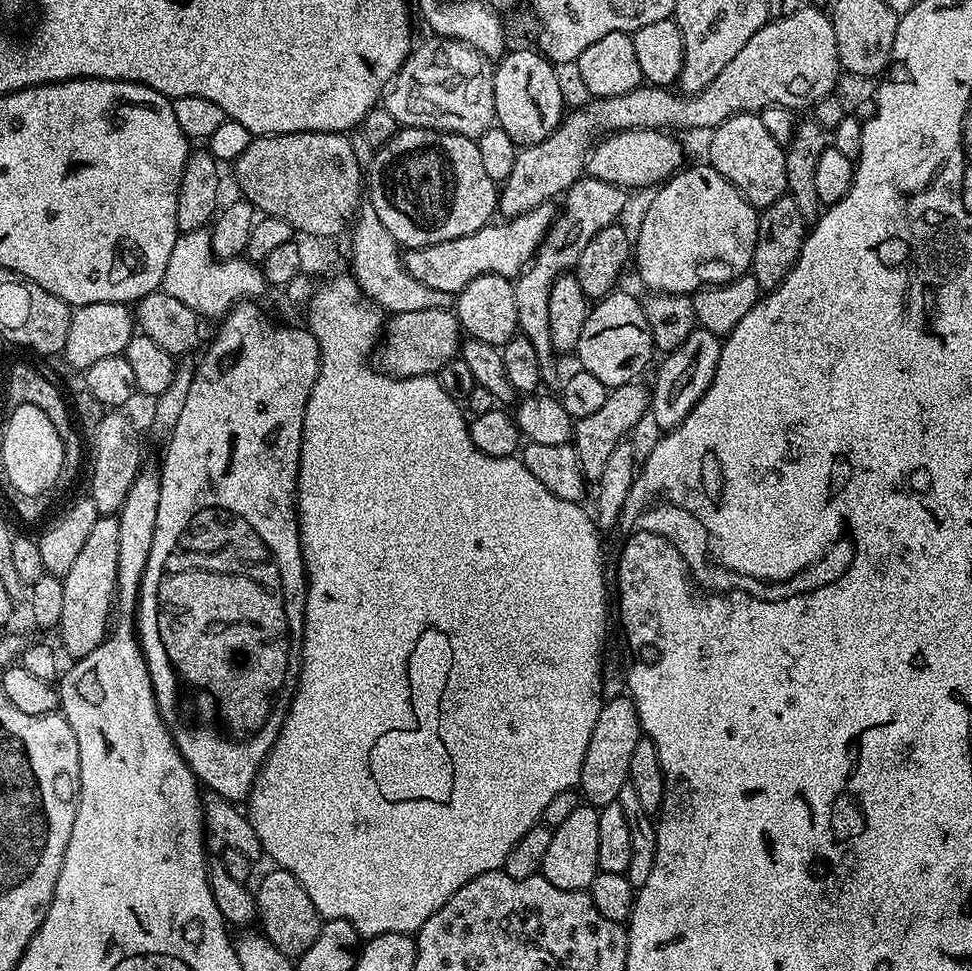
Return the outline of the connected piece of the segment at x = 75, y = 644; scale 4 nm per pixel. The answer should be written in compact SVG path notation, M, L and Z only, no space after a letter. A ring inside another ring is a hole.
M102 516L90 529L86 543L78 554L78 559L72 565L70 574L62 577L64 585L64 605L62 605L62 618L58 635L59 647L79 658L90 654L100 644L110 631L108 615L113 615L114 601L116 599L116 583L118 582L118 524L116 516Z

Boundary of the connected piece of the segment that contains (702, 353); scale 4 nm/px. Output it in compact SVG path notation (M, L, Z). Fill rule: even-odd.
M697 326L678 346L678 350L667 353L656 372L656 381L651 381L650 391L652 402L650 410L654 414L655 421L662 430L677 428L684 421L686 414L694 410L696 403L706 394L714 374L718 370L718 358L722 347L721 337L710 334L710 330Z

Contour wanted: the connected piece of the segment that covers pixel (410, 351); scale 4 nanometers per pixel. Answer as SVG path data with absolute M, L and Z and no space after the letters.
M432 308L426 310L411 311L410 313L398 313L387 321L382 333L382 347L378 352L378 360L382 363L383 371L397 377L406 376L430 376L439 373L446 362L457 359L462 343L462 329L456 321L455 311L448 308Z

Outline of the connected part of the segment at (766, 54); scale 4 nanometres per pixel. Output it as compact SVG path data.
M805 6L794 10L794 14L786 14L786 18L769 19L768 23L738 50L735 58L722 69L722 74L710 82L701 92L679 94L664 86L641 86L630 90L630 94L617 96L597 96L589 99L589 104L567 113L560 125L540 144L529 148L520 148L516 154L514 170L510 178L502 182L498 192L498 212L501 217L521 216L538 206L555 201L561 194L568 191L577 180L585 175L588 153L601 138L614 132L629 132L635 128L654 128L657 130L676 130L672 128L708 128L715 130L726 118L737 116L743 112L760 113L763 108L782 106L793 110L811 109L822 98L833 95L836 91L836 80L841 74L838 58L838 42L834 38L832 17L820 8Z

